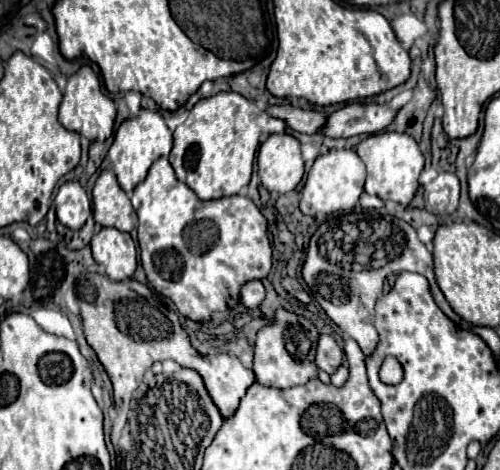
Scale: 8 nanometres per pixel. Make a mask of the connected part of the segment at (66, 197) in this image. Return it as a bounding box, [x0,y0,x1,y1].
[55,181,91,229]

